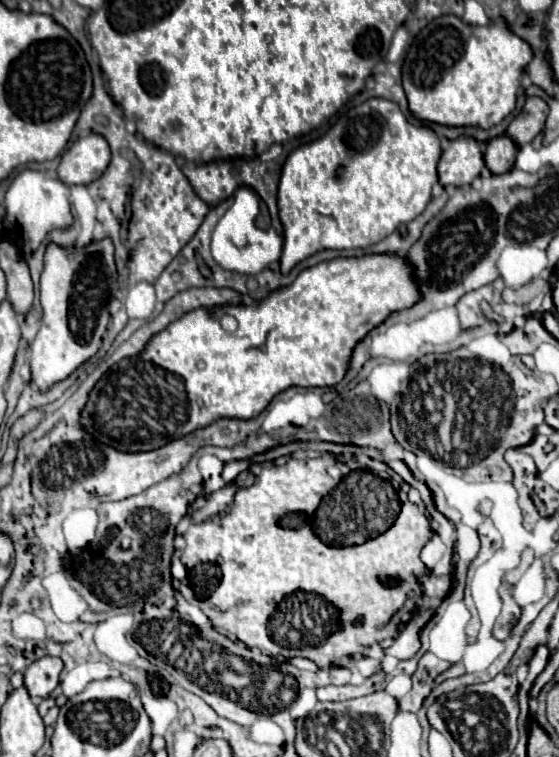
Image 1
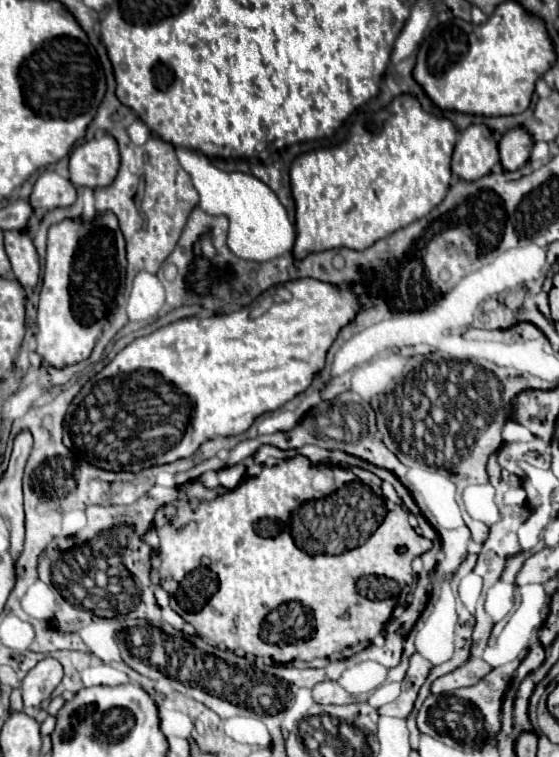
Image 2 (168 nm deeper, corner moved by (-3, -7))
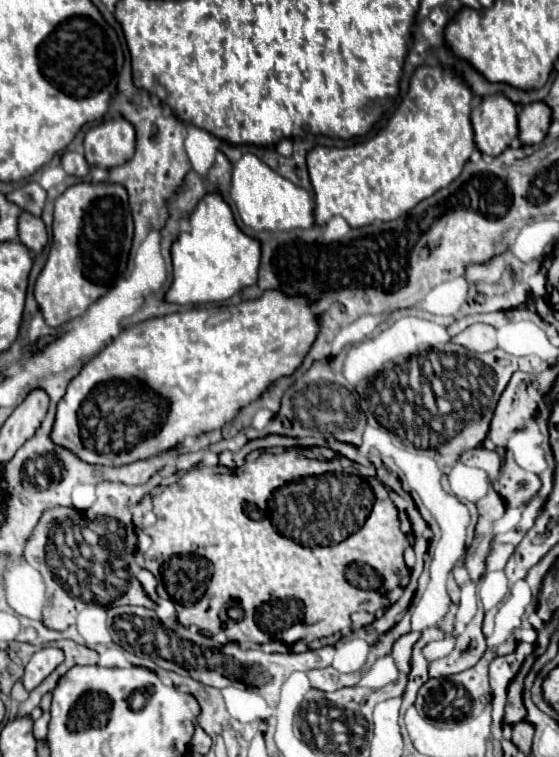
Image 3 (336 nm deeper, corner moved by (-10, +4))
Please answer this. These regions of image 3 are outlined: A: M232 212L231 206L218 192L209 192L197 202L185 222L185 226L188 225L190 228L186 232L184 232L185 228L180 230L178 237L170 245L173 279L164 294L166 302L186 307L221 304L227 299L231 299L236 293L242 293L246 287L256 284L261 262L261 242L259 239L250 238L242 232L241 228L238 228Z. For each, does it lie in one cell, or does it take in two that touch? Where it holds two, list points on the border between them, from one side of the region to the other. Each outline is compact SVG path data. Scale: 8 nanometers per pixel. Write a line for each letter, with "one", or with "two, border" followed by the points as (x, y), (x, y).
A: one

